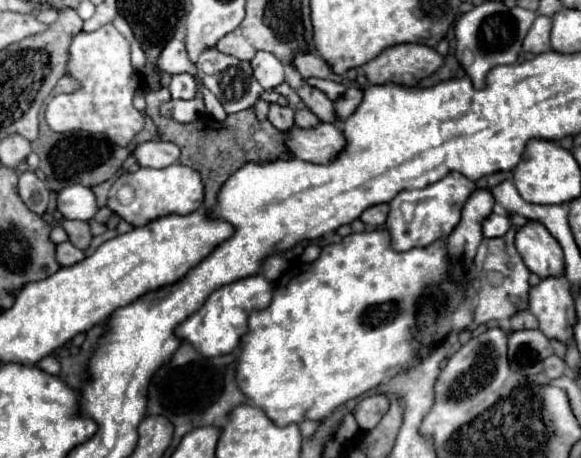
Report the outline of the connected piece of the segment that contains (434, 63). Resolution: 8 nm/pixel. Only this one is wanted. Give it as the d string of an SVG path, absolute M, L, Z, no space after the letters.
M393 45L377 55L373 61L367 61L361 69L369 83L399 83L399 85L417 85L429 73L437 71L443 65L443 57L427 45Z

